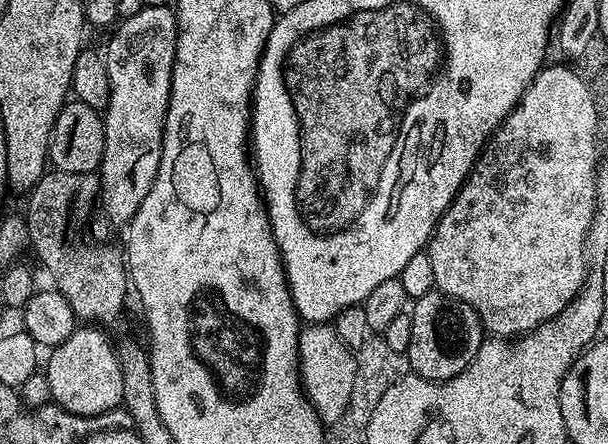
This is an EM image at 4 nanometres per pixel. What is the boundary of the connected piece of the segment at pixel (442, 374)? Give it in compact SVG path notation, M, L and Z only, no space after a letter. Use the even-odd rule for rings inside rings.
M439 289L426 293L426 297L411 304L412 330L407 349L411 374L429 381L443 381L462 373L478 353L486 332L480 324L478 313L460 299L444 294Z

